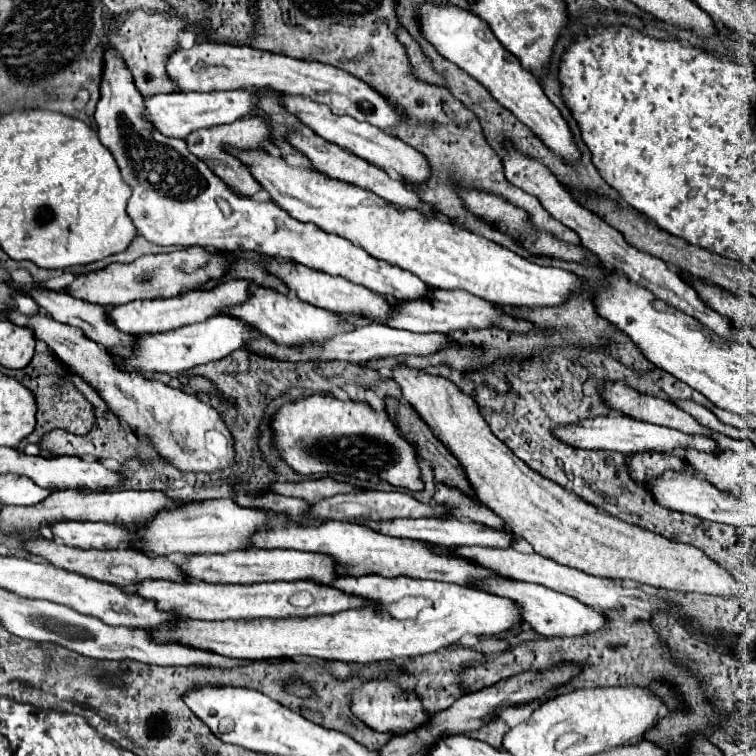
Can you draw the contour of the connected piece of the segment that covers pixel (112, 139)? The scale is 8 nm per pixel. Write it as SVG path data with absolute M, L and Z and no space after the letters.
M108 50L108 52L104 54L104 76L102 76L102 84L100 84L100 102L98 102L96 114L94 114L94 116L96 116L96 126L98 126L98 138L100 138L100 142L112 152L112 156L114 156L114 160L116 160L120 172L122 172L124 182L132 188L132 196L128 198L128 208L126 208L126 210L128 210L128 216L130 216L132 222L138 226L138 232L140 232L146 240L150 240L152 244L158 244L158 246L192 246L192 244L198 244L198 246L202 246L202 248L214 248L214 250L222 250L222 252L254 250L254 252L258 252L258 254L288 258L288 260L294 260L294 262L298 262L298 264L304 264L304 266L308 266L308 268L314 268L314 270L320 270L320 272L326 272L326 274L332 274L332 276L342 276L342 278L346 278L346 280L350 280L350 282L354 282L354 284L366 286L368 290L372 290L372 292L376 292L376 294L382 294L382 296L386 296L386 298L390 298L390 300L400 300L400 302L402 302L402 300L428 298L428 294L432 294L432 290L436 290L436 288L426 286L426 284L424 284L418 276L414 276L412 272L406 272L406 270L402 270L402 268L398 268L398 266L392 266L392 264L388 264L388 262L384 262L384 260L376 260L376 258L372 258L368 252L364 252L362 248L354 246L354 244L348 242L348 240L344 240L344 238L340 238L340 236L336 236L336 234L328 234L328 232L320 230L318 226L312 226L310 222L300 222L300 220L292 218L286 210L280 210L280 206L276 206L274 202L258 202L258 200L248 198L248 196L238 196L238 194L232 192L216 174L212 174L212 170L210 170L200 158L196 158L196 156L188 150L188 144L186 144L182 138L168 138L168 136L160 134L160 130L156 130L156 128L148 122L148 118L144 118L144 104L142 104L142 100L144 100L144 98L142 98L142 94L138 92L138 88L134 86L132 74L130 74L128 68L124 66L122 58L120 58L114 50Z

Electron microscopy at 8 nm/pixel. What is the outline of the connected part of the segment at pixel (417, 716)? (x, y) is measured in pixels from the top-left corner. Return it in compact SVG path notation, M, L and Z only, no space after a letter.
M368 682L360 690L354 690L352 712L372 730L392 734L404 734L408 730L416 730L428 720L428 714L424 712L418 696L412 692L404 692L398 684L392 682Z

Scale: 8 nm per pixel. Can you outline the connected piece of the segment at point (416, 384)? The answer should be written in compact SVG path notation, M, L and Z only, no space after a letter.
M404 366L394 368L392 378L402 386L404 400L460 462L476 498L490 506L514 534L526 538L536 554L592 576L632 580L654 588L718 596L738 596L742 592L732 572L724 570L724 566L712 558L706 558L700 548L672 542L660 534L604 514L556 482L536 474L488 430L476 402L462 394L450 380Z

